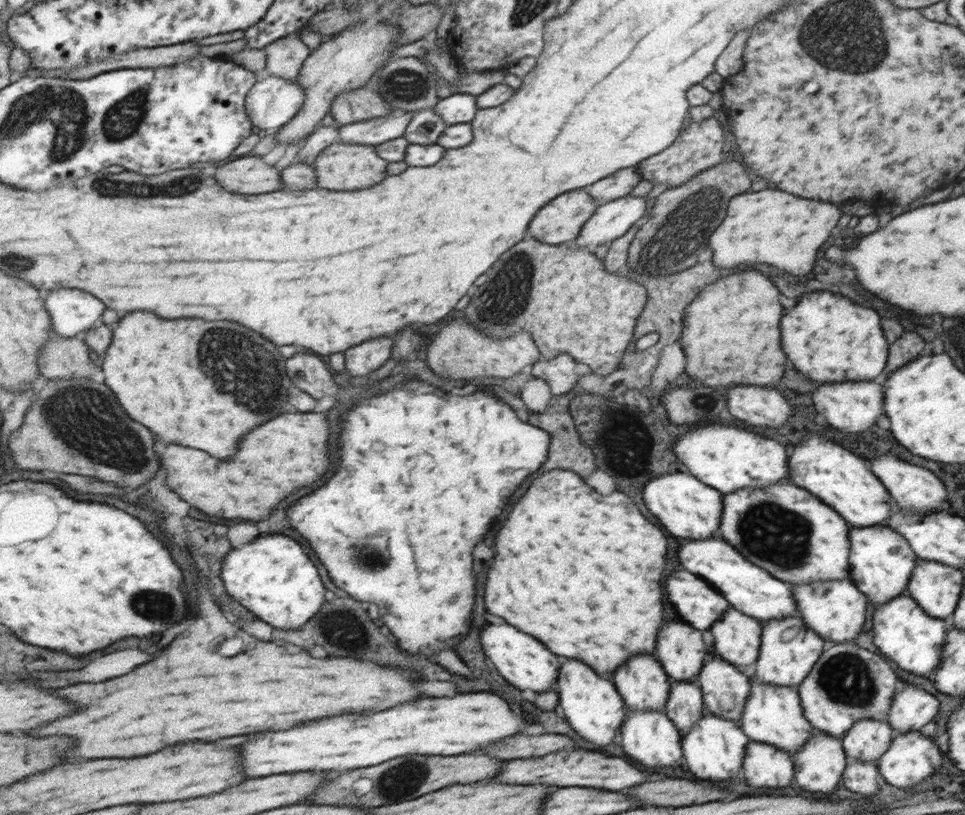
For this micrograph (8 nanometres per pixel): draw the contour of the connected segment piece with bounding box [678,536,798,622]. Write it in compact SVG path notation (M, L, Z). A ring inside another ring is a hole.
M720 536L704 540L690 540L680 544L678 558L688 572L696 572L696 576L704 576L714 588L723 594L734 609L747 613L761 622L778 620L787 616L798 616L795 599L795 588L788 581L778 580L767 569L756 566L748 560L729 541Z

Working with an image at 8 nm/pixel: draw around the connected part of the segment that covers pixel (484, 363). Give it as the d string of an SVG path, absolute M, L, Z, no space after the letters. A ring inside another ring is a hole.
M452 320L448 322L438 336L434 336L434 340L430 344L426 344L426 362L432 366L432 370L442 376L442 378L450 378L450 380L472 380L472 378L512 378L516 374L524 370L529 364L533 365L542 356L539 350L536 350L532 338L528 332L520 332L514 338L495 338L482 334L470 322L470 326L466 324L466 320Z

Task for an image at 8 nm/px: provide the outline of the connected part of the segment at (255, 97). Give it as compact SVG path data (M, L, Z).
M274 75L263 76L247 98L252 121L264 130L283 129L302 112L304 103L305 90L299 78L288 80Z

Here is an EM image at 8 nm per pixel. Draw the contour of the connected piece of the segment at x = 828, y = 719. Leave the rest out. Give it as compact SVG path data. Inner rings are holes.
M855 643L828 644L823 653L824 660L816 664L816 672L807 676L797 688L803 711L811 724L821 732L841 738L859 720L887 721L900 680L886 658L880 660L878 654Z

